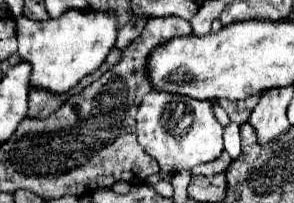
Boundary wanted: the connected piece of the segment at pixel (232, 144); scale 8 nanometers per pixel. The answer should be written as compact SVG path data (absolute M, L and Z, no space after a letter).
M230 123L224 129L224 149L230 153L232 159L238 159L240 155L240 127Z

